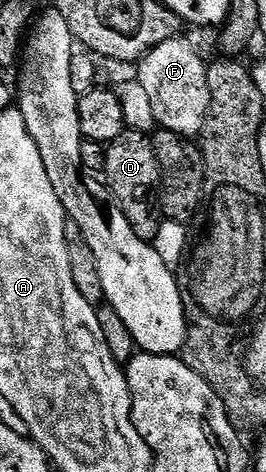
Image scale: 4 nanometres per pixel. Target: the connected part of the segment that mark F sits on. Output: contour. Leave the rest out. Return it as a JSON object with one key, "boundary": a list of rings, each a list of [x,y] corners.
{"boundary":[[[177,37],[164,41],[139,60],[138,81],[150,97],[157,128],[165,127],[172,135],[195,140],[204,134],[212,94],[208,80],[208,63],[196,52],[195,45],[184,38]]]}

